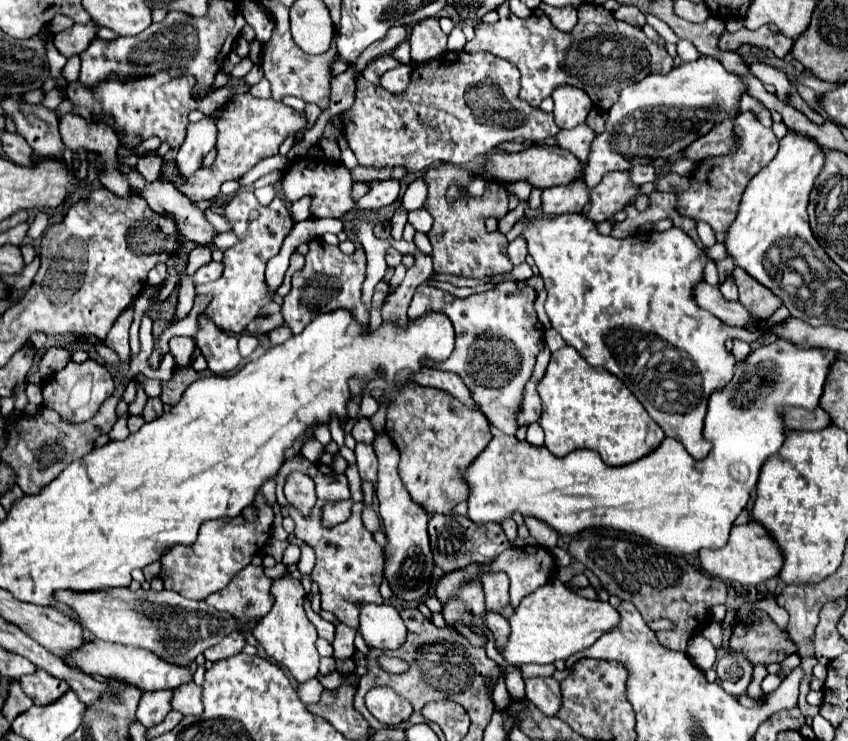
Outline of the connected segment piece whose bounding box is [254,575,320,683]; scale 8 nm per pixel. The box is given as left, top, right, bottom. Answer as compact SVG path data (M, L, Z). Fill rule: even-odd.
M282 577L282 579L276 579L272 583L272 597L274 597L274 605L270 609L270 613L260 619L260 625L254 629L254 637L258 641L258 645L264 647L264 651L268 653L268 657L278 663L278 665L284 665L292 677L298 681L298 683L304 683L312 677L318 675L318 651L316 651L316 639L318 639L318 633L314 629L314 625L308 621L306 613L304 613L304 587L300 581L296 581L294 577Z

